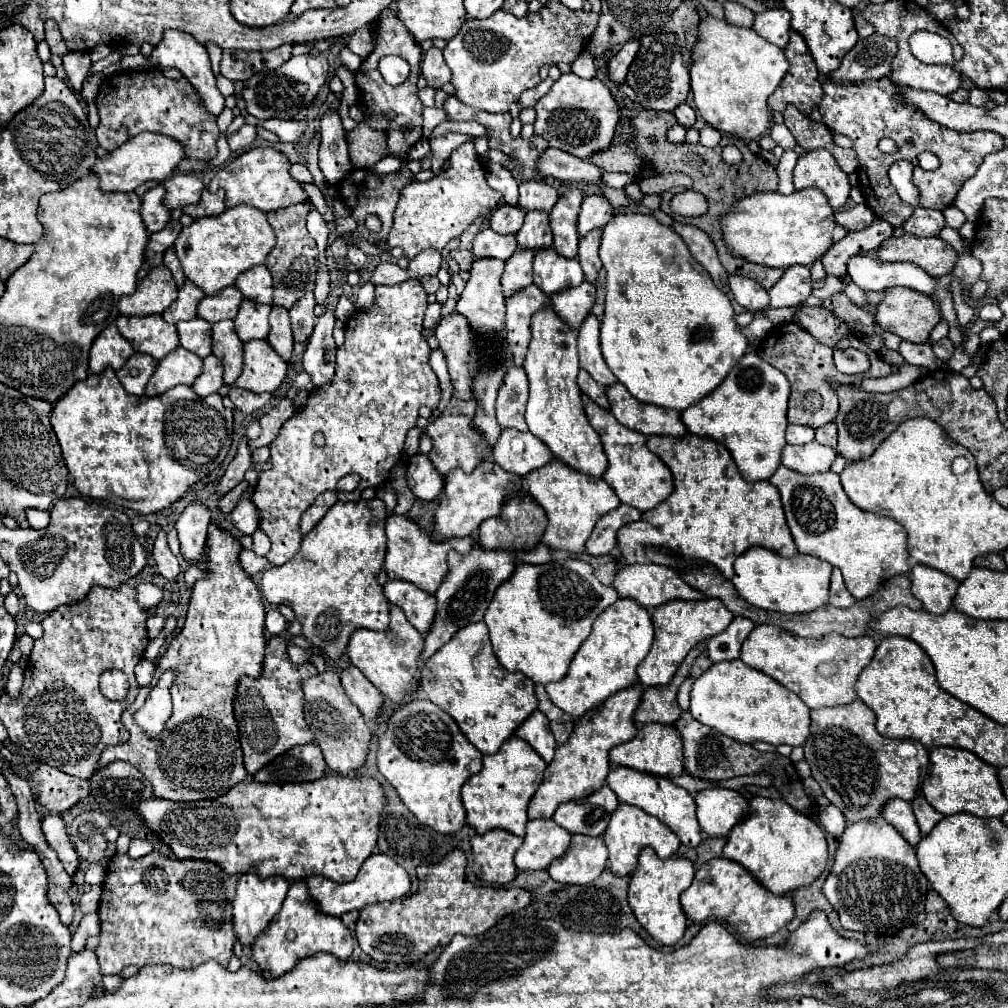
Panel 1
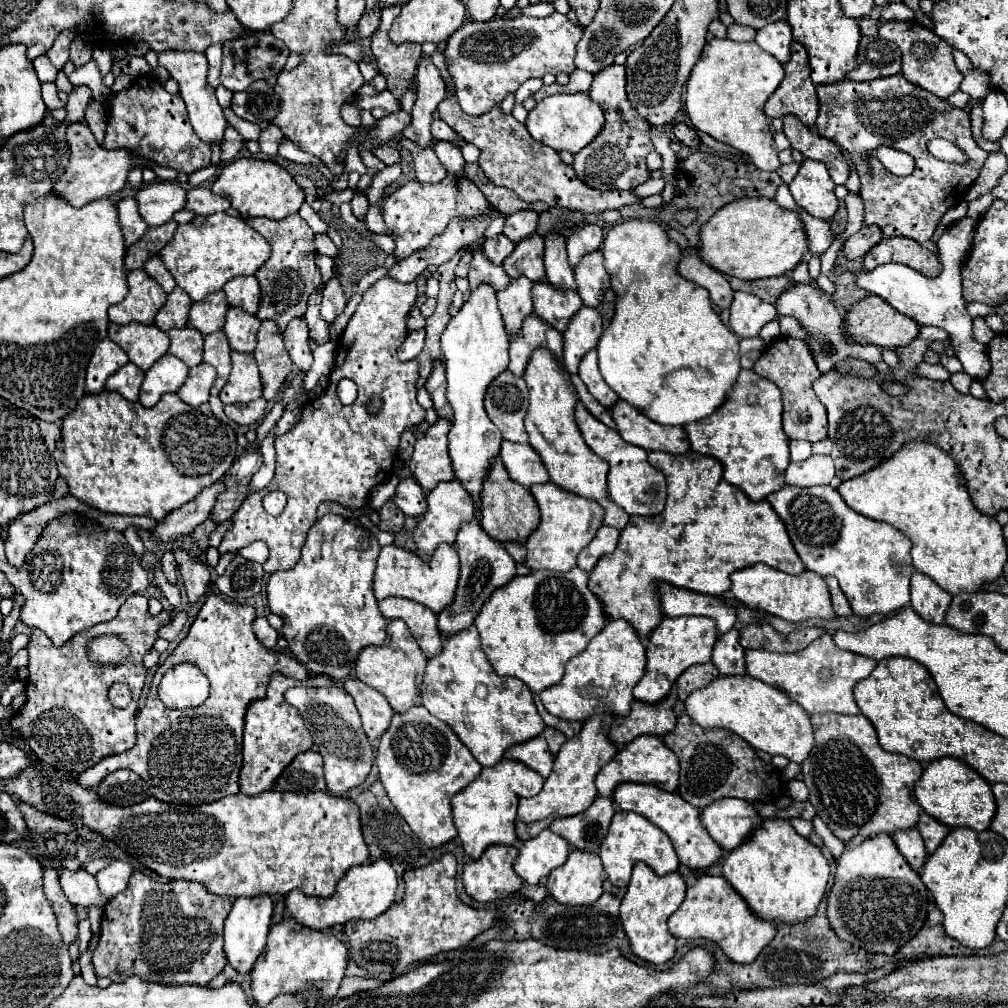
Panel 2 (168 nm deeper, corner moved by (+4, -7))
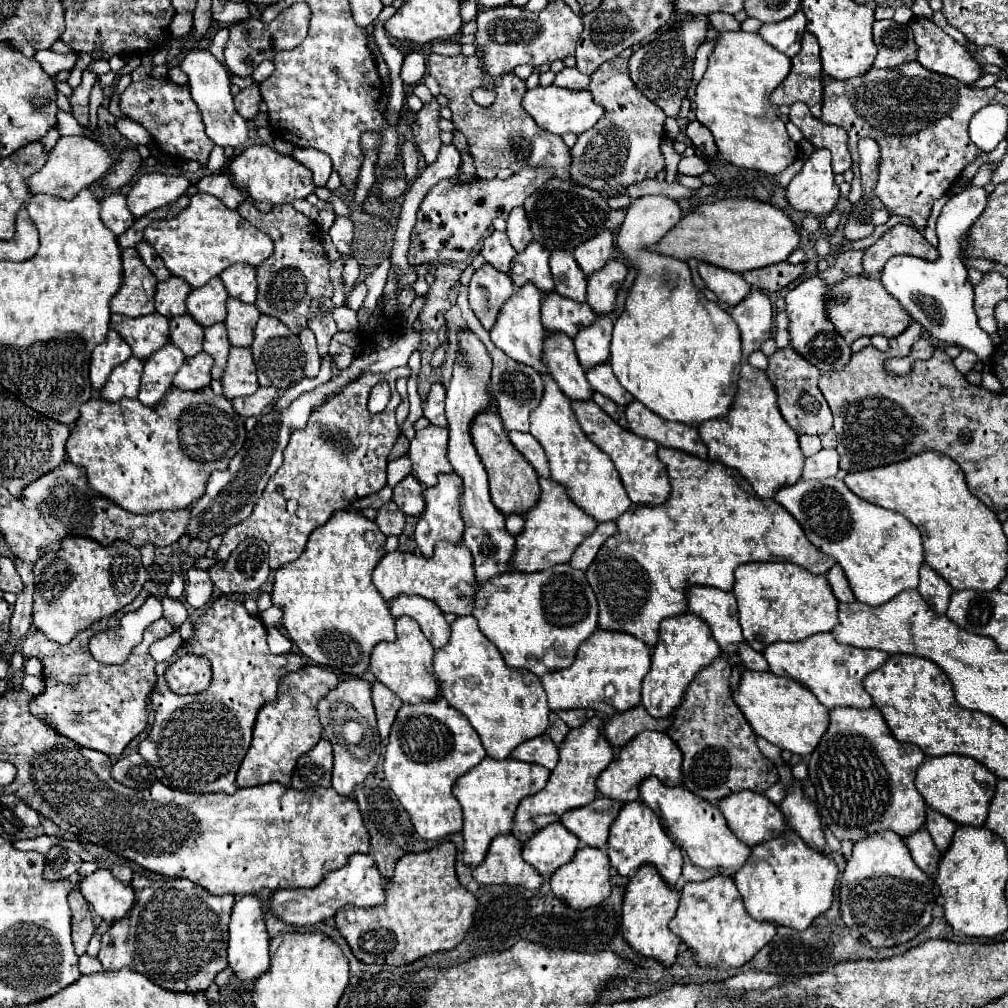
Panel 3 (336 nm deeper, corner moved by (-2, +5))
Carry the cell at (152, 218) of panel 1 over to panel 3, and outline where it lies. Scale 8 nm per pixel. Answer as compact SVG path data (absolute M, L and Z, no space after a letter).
M110 194L110 196L106 196L102 200L102 214L100 214L100 218L116 236L124 234L134 224L134 216L128 210L124 194Z

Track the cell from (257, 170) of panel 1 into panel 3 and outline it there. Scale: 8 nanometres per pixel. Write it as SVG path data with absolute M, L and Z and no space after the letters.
M268 146L246 148L242 154L238 154L230 162L228 174L238 188L248 192L250 198L254 198L256 202L270 202L274 206L292 204L294 200L304 200L308 194L312 194L316 190L316 186L312 182L312 172L306 166L302 166L298 160L284 156Z

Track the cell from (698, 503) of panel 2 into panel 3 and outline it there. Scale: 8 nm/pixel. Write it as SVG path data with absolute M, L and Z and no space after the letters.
M658 448L658 458L666 464L672 492L660 506L636 506L616 520L618 534L608 538L594 562L586 570L588 582L598 598L600 620L604 630L618 630L634 634L648 646L658 642L658 622L668 616L686 612L684 588L706 584L720 590L732 590L734 570L744 562L758 560L788 560L812 574L826 574L836 562L816 550L806 538L804 530L776 500L762 500L752 492L748 480L734 468L726 468L718 460L702 460L674 448Z

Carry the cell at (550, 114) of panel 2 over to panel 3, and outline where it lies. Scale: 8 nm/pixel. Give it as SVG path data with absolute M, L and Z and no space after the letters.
M536 86L532 90L528 90L524 94L522 100L524 110L536 120L536 124L542 130L548 130L552 134L566 134L566 132L574 132L574 134L582 134L586 130L590 130L602 116L604 116L604 108L594 104L592 94L588 90L568 90L568 88L560 88L560 86Z

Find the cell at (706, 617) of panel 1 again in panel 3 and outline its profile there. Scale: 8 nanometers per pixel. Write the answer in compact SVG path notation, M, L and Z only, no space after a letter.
M684 612L660 622L660 640L652 650L652 668L642 680L642 706L654 718L670 716L682 702L686 686L694 680L694 674L720 656L720 646L712 638L710 626L696 614Z

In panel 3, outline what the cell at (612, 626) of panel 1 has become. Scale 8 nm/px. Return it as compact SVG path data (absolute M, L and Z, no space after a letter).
M598 628L586 642L580 644L576 660L570 668L548 672L540 680L548 694L550 710L592 708L612 716L640 704L640 684L648 670L650 670L650 646L646 646L632 634Z

